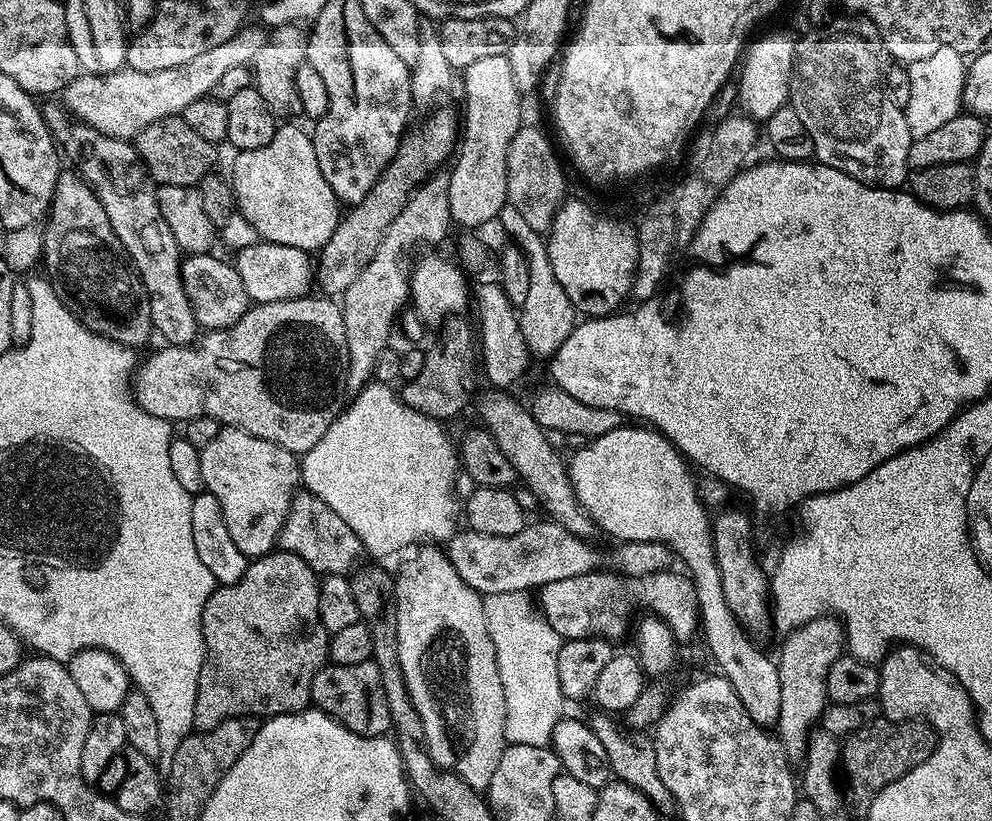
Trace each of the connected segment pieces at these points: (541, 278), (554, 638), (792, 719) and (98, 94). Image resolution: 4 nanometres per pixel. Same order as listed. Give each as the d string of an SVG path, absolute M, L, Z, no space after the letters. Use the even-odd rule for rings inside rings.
M506 203L497 217L504 231L513 239L515 247L520 248L530 266L529 294L523 306L518 310L520 329L524 341L528 344L531 355L554 356L561 348L562 342L569 337L576 325L576 311L566 292L554 276L553 266L550 264L548 245L543 233L531 229L526 218L519 213L513 204Z
M528 592L490 594L484 597L486 626L494 642L498 674L506 694L506 730L508 744L549 747L554 726L565 715L566 697L558 686L558 650L562 638L540 615Z
M835 618L811 620L783 637L784 645L776 660L778 678L782 682L782 714L778 735L784 743L788 759L800 762L808 749L808 738L814 731L812 723L823 717L830 701L826 690L826 674L830 666L845 651L844 625Z
M241 28L234 38L222 42L222 46L213 46L211 50L198 54L194 62L186 62L186 66L170 66L170 70L149 72L125 66L104 76L81 73L70 86L64 88L62 102L75 119L104 136L135 141L136 136L146 130L146 126L171 116L180 116L190 102L198 102L198 98L212 95L214 86L229 69L251 65L258 50L262 50L268 40L268 32L260 28Z

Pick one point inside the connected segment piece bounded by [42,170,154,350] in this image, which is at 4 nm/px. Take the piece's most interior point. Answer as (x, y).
(90, 272)

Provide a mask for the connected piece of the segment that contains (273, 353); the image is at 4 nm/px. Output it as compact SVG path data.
M309 294L296 300L257 304L249 307L248 313L234 326L217 328L205 336L208 337L204 341L201 339L191 346L168 344L137 367L134 399L146 414L169 422L187 422L209 416L221 425L241 428L286 450L303 454L312 449L326 430L330 430L345 407L348 392L346 326L335 299Z

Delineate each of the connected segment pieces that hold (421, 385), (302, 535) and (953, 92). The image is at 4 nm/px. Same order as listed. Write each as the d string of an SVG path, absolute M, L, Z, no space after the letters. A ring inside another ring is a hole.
M460 318L455 321L456 332L448 332L440 340L440 348L428 348L424 354L422 374L407 381L398 395L414 410L441 422L448 422L464 408L464 360L474 356L474 332ZM460 320L460 321L459 321Z
M307 490L297 491L286 514L286 522L280 531L279 550L297 555L321 577L348 576L361 563L364 552L362 542L322 498Z
M943 48L930 54L930 58L922 58L919 62L907 65L907 69L910 78L910 102L906 102L903 110L913 137L931 134L934 130L939 130L946 122L950 122L950 118L961 115L964 102L962 90L964 89L964 73L966 71L965 53Z

